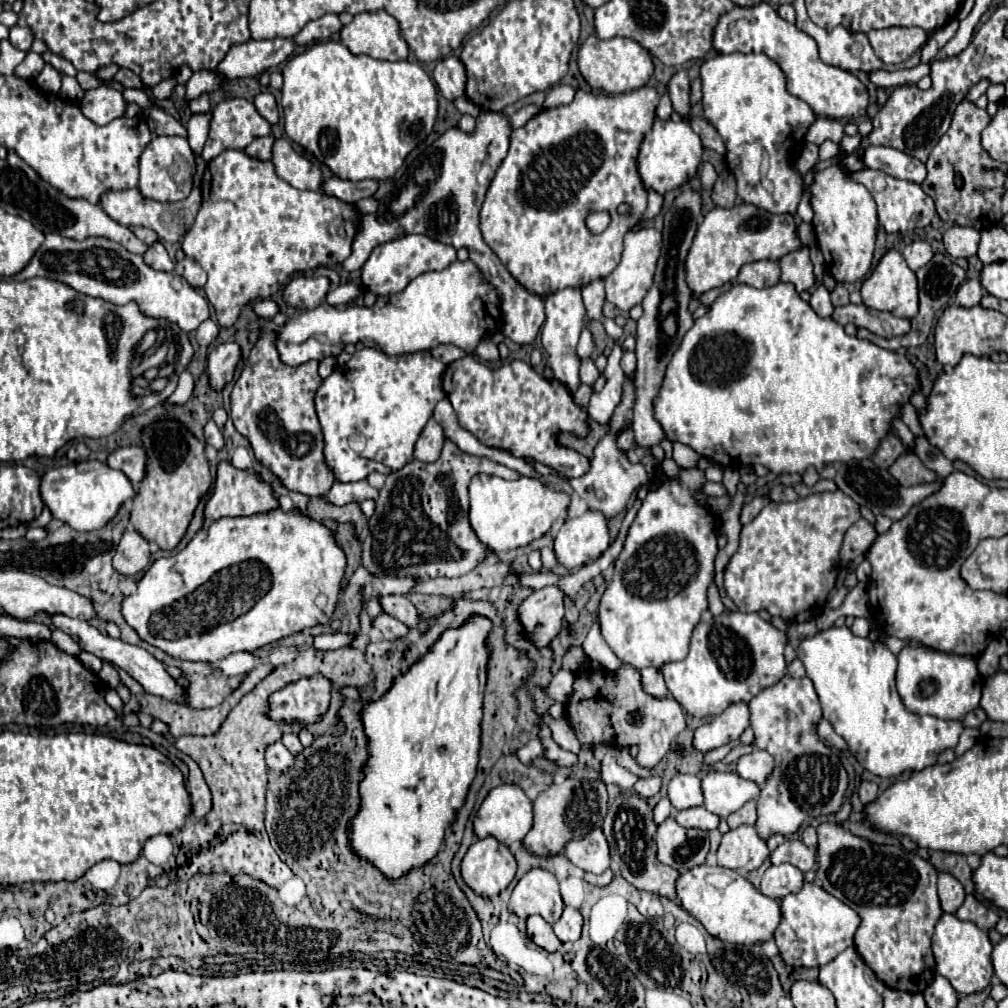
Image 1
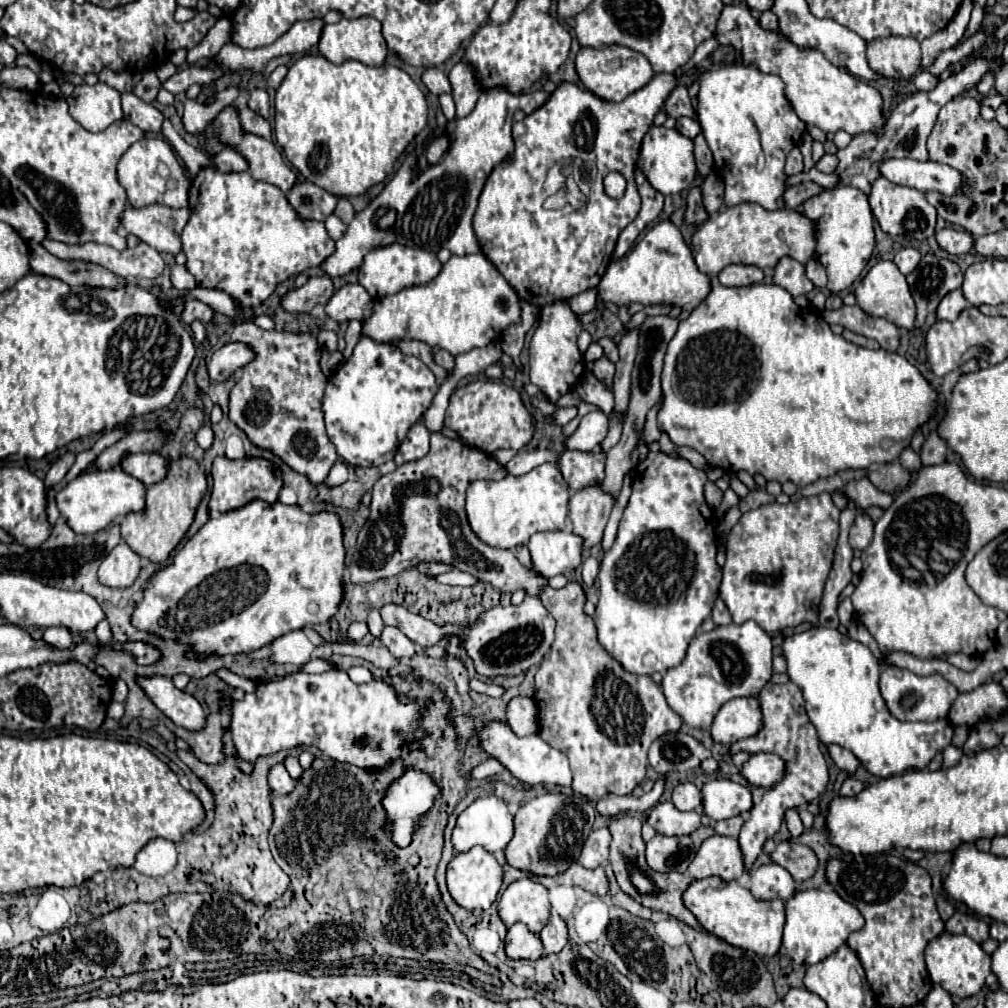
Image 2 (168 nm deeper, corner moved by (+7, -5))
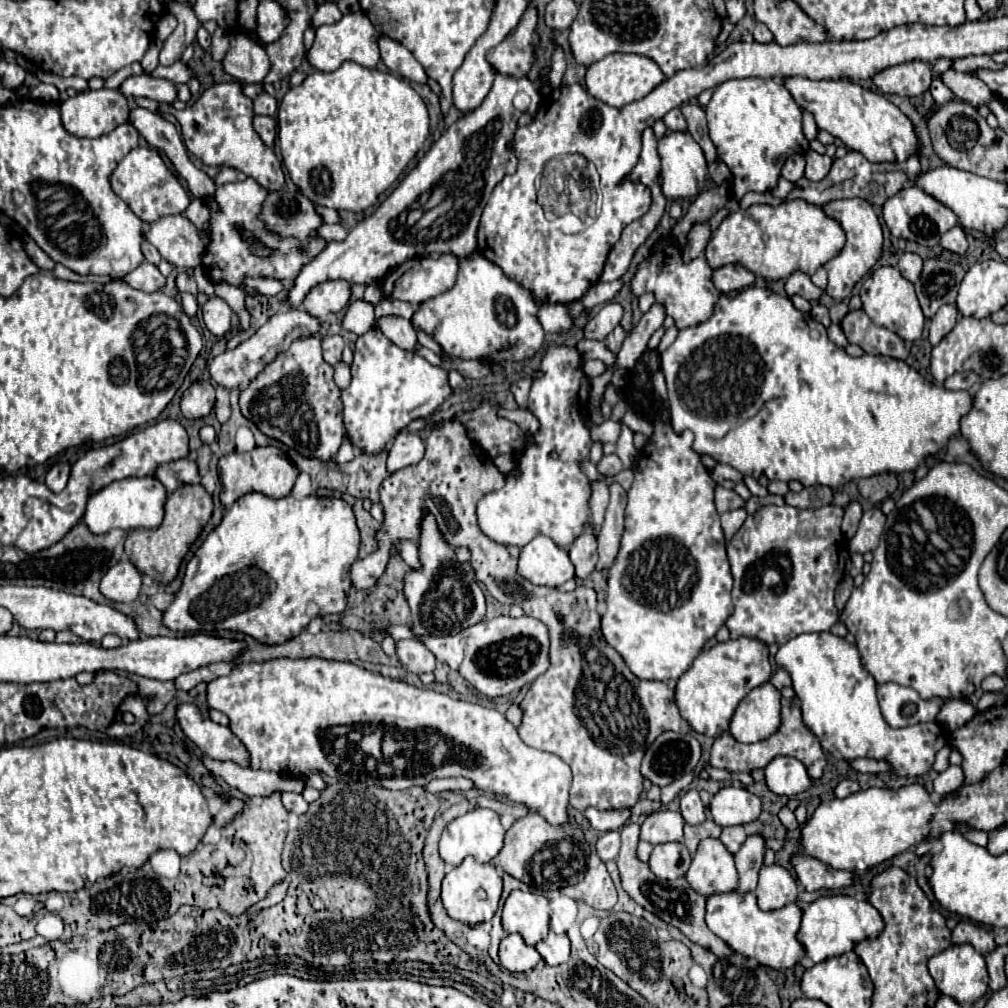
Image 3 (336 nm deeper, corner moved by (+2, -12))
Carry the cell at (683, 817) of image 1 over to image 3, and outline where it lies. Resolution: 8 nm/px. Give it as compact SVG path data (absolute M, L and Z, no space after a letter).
M656 811L650 813L640 829L640 839L652 845L668 843L668 841L682 841L684 819L676 811Z

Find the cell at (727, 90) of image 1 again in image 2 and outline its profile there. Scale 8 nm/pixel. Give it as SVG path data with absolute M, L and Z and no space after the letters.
M731 62L701 72L699 86L697 120L715 164L721 166L725 206L755 202L765 210L783 210L785 160L807 128L783 94L783 80L777 74L763 74L753 66Z

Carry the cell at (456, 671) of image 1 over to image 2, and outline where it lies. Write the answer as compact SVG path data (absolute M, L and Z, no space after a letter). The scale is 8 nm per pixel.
M409 766L405 768L405 772L387 786L383 798L381 798L381 804L385 808L385 814L387 814L387 822L383 826L383 830L391 836L391 842L397 846L397 848L405 848L409 846L413 834L417 832L417 826L419 826L419 820L421 816L425 816L435 800L441 796L441 786L437 786L437 782L433 780L431 774L425 774L425 772L419 772L417 768Z

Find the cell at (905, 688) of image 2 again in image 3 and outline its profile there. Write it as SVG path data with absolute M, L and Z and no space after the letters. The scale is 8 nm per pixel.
M898 683L878 685L878 701L890 727L908 727L922 721L934 721L942 707L940 699L924 701L914 689Z

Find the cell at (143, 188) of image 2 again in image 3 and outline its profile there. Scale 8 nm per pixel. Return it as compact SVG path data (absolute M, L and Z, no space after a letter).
M136 147L132 149L110 175L112 191L128 203L128 207L146 223L154 223L166 215L180 215L188 207L190 199L178 179L168 171L156 149Z

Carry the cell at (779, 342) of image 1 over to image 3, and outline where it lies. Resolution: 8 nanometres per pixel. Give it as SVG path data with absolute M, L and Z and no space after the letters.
M746 287L740 293L734 295L720 295L714 315L696 325L678 331L676 341L662 353L662 373L666 377L668 387L668 409L670 409L670 421L676 433L690 429L694 433L694 451L700 455L712 455L718 463L726 463L736 467L744 475L760 477L766 475L770 481L800 481L804 487L810 485L828 485L828 487L842 487L850 483L852 479L862 479L878 473L904 473L904 471L916 471L920 463L924 463L930 455L936 455L942 451L948 441L960 431L960 419L972 409L972 395L968 391L948 391L944 387L938 387L934 383L926 383L918 371L908 367L904 361L892 359L892 357L874 357L874 355L862 355L862 357L850 357L844 349L834 345L824 325L814 321L808 313L798 311L788 297L776 295L770 289L760 287Z

